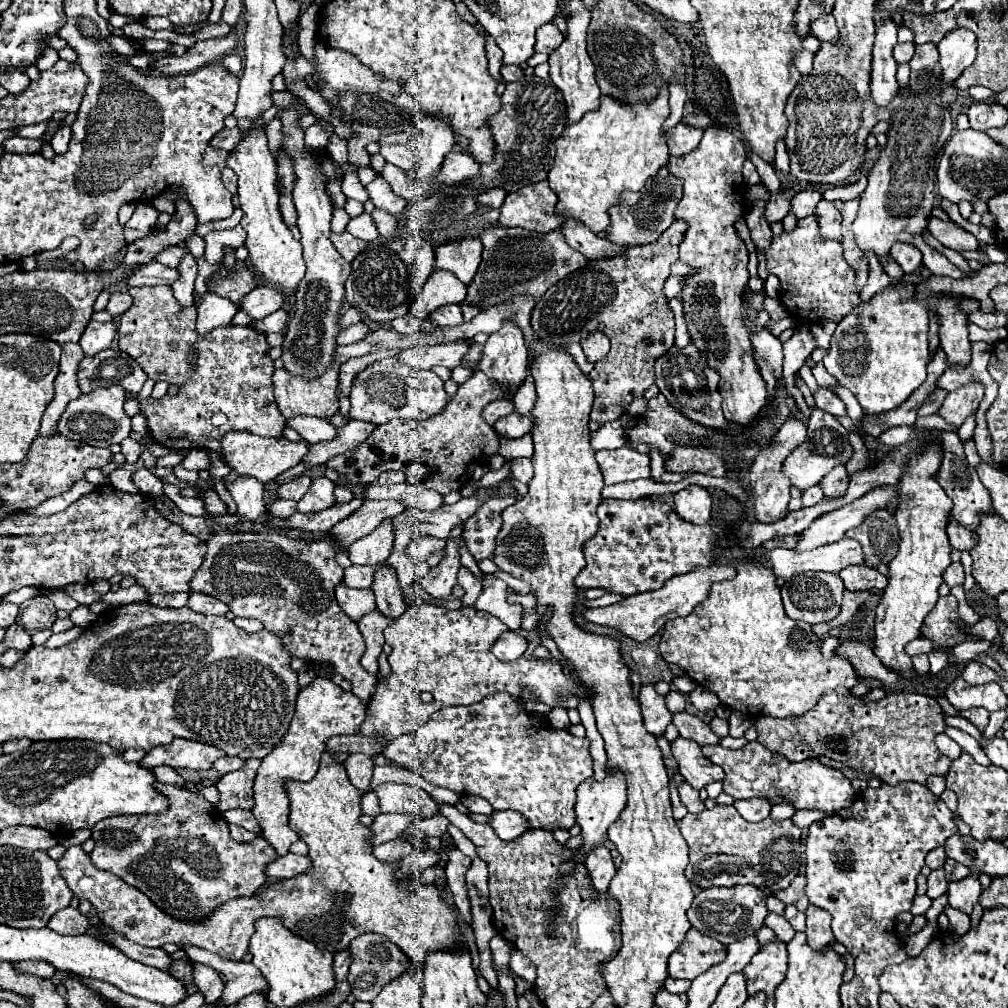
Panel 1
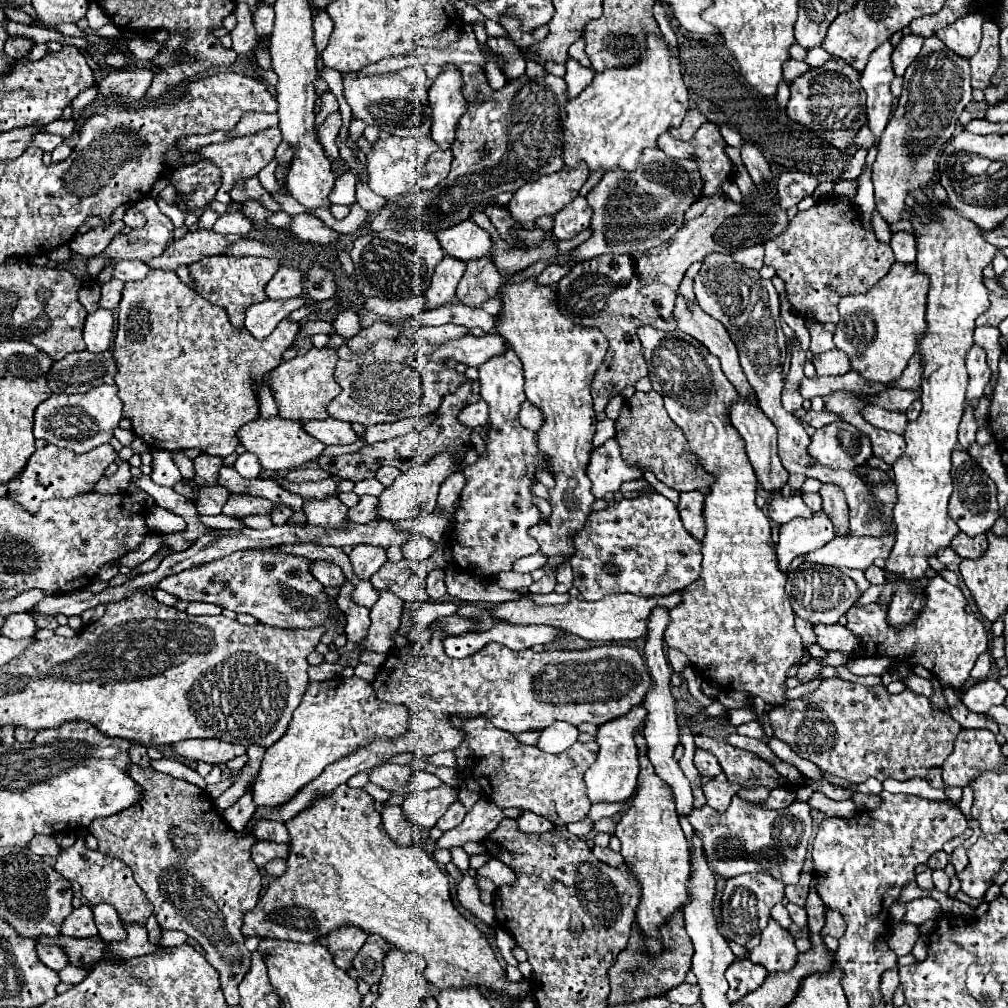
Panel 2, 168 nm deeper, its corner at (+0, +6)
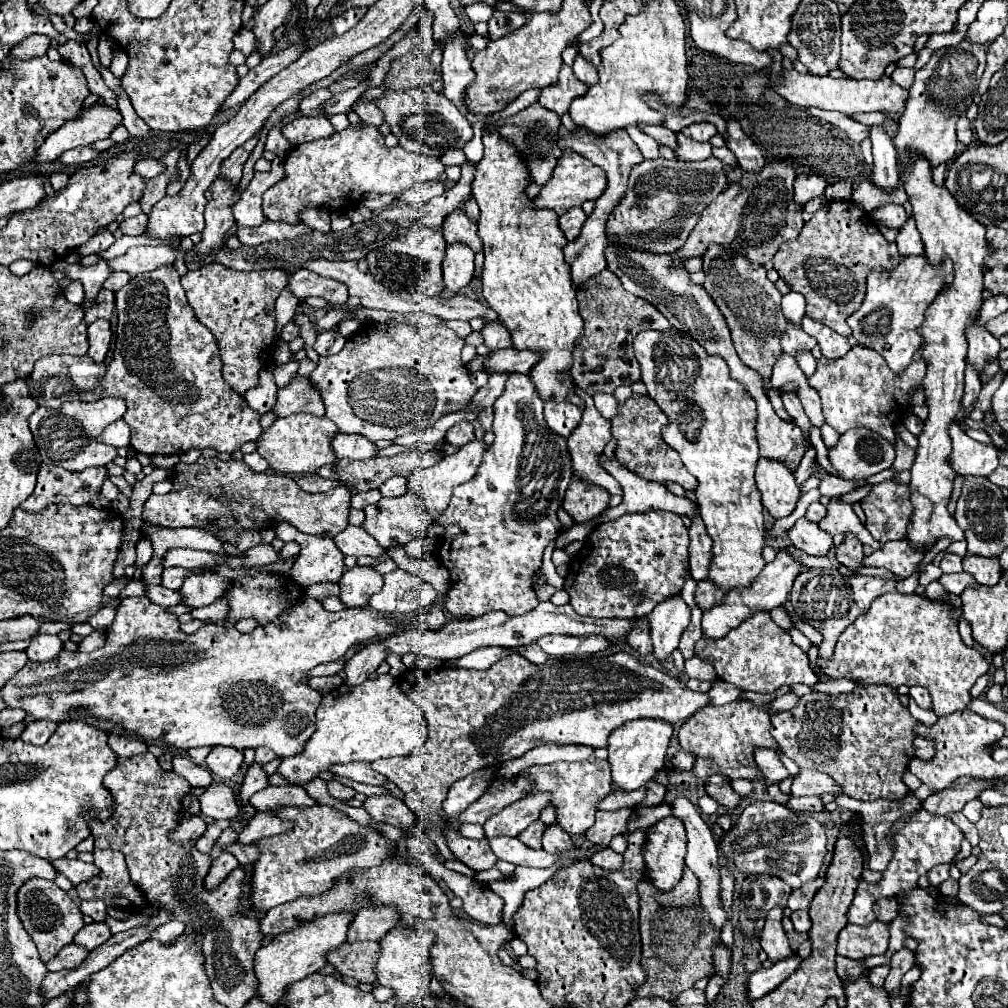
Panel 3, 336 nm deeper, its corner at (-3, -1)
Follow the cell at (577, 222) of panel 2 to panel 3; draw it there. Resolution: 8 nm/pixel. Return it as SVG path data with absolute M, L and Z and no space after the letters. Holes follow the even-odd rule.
M571 208L569 212L565 212L561 218L559 218L559 228L563 230L565 238L567 240L575 240L581 232L581 224L587 220L583 208Z

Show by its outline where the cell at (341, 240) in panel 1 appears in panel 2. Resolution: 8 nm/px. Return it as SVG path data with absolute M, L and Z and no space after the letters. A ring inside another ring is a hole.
M306 213L292 217L292 223L286 229L298 239L318 243L318 245L332 245L342 239L342 233L336 233L334 229L326 227L322 219Z

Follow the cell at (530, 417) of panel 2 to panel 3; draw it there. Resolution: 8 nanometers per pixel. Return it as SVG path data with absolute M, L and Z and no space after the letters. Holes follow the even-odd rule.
M545 402L545 420L559 436L569 436L581 422L583 408L571 402Z

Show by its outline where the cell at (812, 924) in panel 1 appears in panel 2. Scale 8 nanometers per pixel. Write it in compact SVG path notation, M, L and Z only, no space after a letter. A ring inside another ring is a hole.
M826 909L826 923L822 927L822 937L826 935L832 935L836 939L840 939L844 933L844 921L842 921L842 915L838 911L832 911L832 909Z

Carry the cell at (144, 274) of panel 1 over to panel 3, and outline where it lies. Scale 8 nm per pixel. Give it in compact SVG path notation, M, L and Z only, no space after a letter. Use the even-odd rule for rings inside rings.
M113 272L105 282L103 282L103 288L107 288L107 290L117 290L117 288L121 288L121 286L125 286L127 282L131 280L131 276L127 274L127 272Z

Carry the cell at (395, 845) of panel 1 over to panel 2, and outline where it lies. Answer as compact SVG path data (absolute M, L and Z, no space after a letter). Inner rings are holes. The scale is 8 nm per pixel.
M384 807L382 809L382 825L384 825L388 837L396 845L412 845L414 827L410 825L410 821L406 821L400 807Z

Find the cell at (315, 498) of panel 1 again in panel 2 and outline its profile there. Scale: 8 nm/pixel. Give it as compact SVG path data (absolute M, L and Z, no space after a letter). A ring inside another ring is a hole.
M336 495L304 501L302 505L306 521L322 527L346 527L346 509L348 507Z

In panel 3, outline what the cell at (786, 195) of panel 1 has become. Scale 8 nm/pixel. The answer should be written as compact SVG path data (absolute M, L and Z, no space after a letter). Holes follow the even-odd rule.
M799 174L795 180L795 202L799 206L807 204L815 196L823 196L827 180L819 174Z

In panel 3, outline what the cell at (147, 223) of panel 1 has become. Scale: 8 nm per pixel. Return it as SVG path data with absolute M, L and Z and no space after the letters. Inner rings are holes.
M139 214L135 218L127 218L119 224L119 230L127 236L139 236L143 230L145 230L145 224L147 224L147 214Z

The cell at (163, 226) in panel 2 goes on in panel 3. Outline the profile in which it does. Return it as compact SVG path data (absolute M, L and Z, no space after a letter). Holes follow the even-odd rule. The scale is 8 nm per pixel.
M99 260L95 266L81 266L81 264L67 264L67 262L61 262L61 264L53 264L51 268L65 272L71 280L81 280L81 282L83 282L85 296L83 296L81 308L85 308L87 302L95 300L95 296L97 296L99 290L101 290L101 284L103 284L105 278L111 274L105 260Z

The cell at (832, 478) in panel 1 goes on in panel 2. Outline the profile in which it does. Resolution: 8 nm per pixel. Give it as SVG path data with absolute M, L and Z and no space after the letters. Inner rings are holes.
M822 483L820 497L822 497L822 509L834 521L836 535L846 535L848 533L848 505L846 505L844 491L838 489L838 485Z

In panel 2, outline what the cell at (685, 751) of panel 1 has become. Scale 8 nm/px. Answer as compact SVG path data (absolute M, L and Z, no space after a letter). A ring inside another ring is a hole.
M696 747L694 751L694 765L700 771L700 775L706 775L706 777L716 777L718 773L722 773L718 759L710 751L704 751L700 747Z

